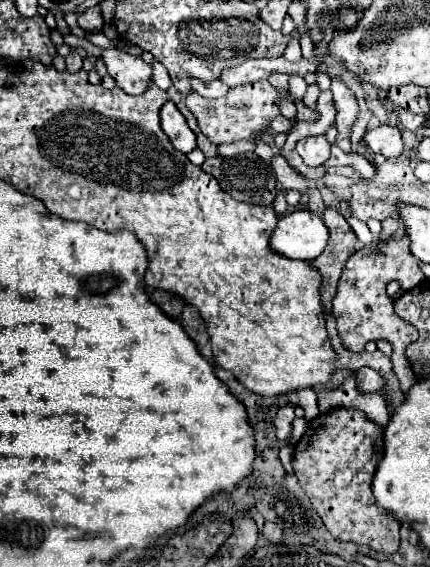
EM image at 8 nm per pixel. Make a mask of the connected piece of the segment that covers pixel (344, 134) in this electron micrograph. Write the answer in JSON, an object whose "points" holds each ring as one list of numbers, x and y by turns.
{"points":[[337,76,331,82,331,92,333,92,335,108,337,108,337,118,335,118,335,126,339,130,337,146,345,152,351,152,351,138,349,136,351,136,351,128,353,128,357,114,359,114,359,104,357,104,355,94]]}

